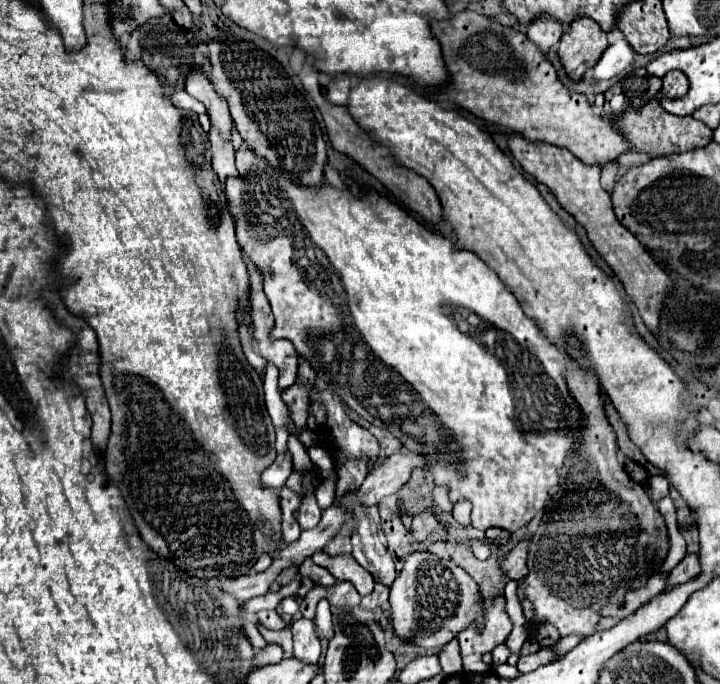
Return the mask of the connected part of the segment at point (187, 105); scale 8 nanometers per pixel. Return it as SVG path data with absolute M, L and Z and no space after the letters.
M175 88L173 96L171 96L171 102L177 108L183 108L183 110L195 110L195 112L203 110L203 104L199 104L195 98L191 98L183 88Z

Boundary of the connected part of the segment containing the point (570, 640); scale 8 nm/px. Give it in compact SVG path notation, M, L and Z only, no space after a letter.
M569 634L569 636L565 636L565 638L561 638L561 642L559 644L555 644L555 648L557 648L557 652L559 654L567 654L571 648L575 648L583 638L587 638L587 636L579 636L579 634Z

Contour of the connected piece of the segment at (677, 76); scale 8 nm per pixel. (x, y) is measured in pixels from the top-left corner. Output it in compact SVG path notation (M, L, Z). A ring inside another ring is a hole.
M673 70L663 76L663 88L661 92L665 96L683 96L689 90L687 76L679 70Z

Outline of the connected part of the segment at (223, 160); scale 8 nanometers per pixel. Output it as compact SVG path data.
M211 127L209 133L210 150L213 150L213 168L219 174L221 182L227 176L238 176L235 166L235 150L231 140L223 140L223 136L215 127Z

